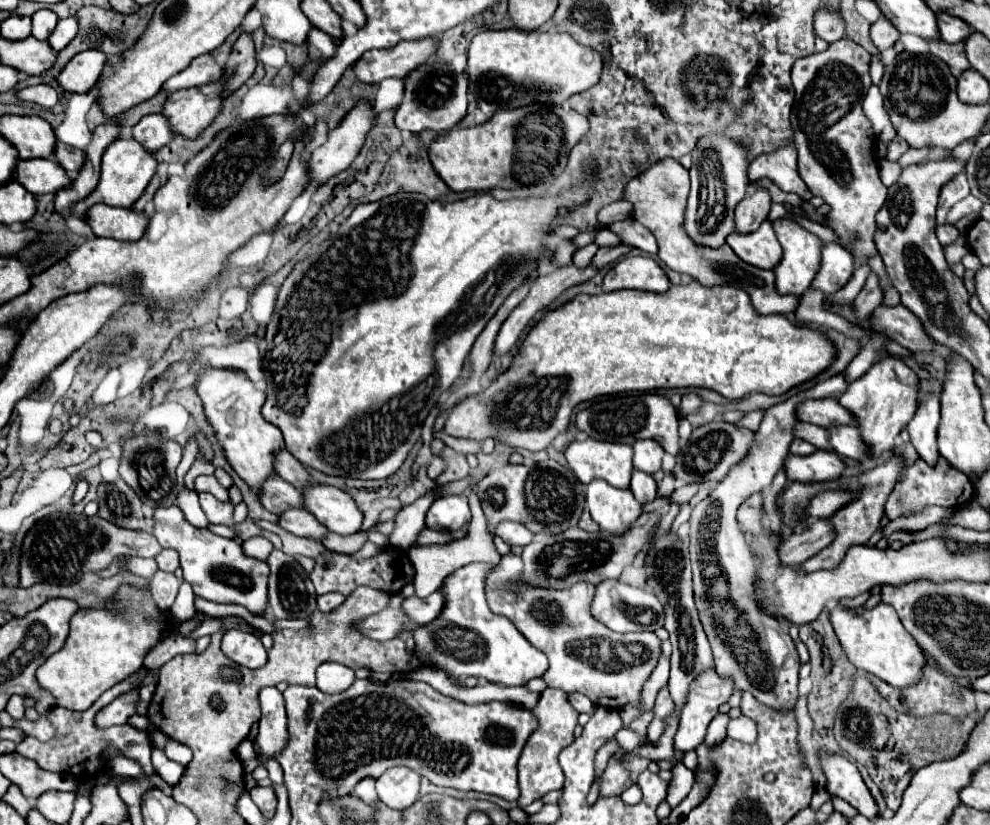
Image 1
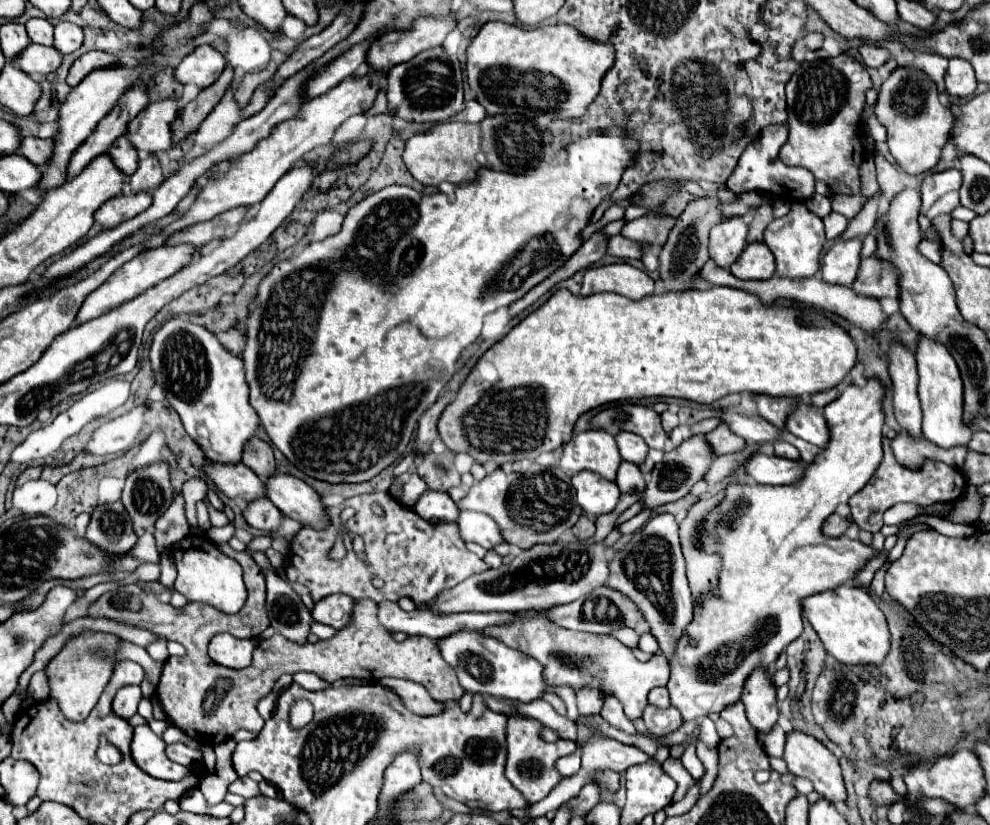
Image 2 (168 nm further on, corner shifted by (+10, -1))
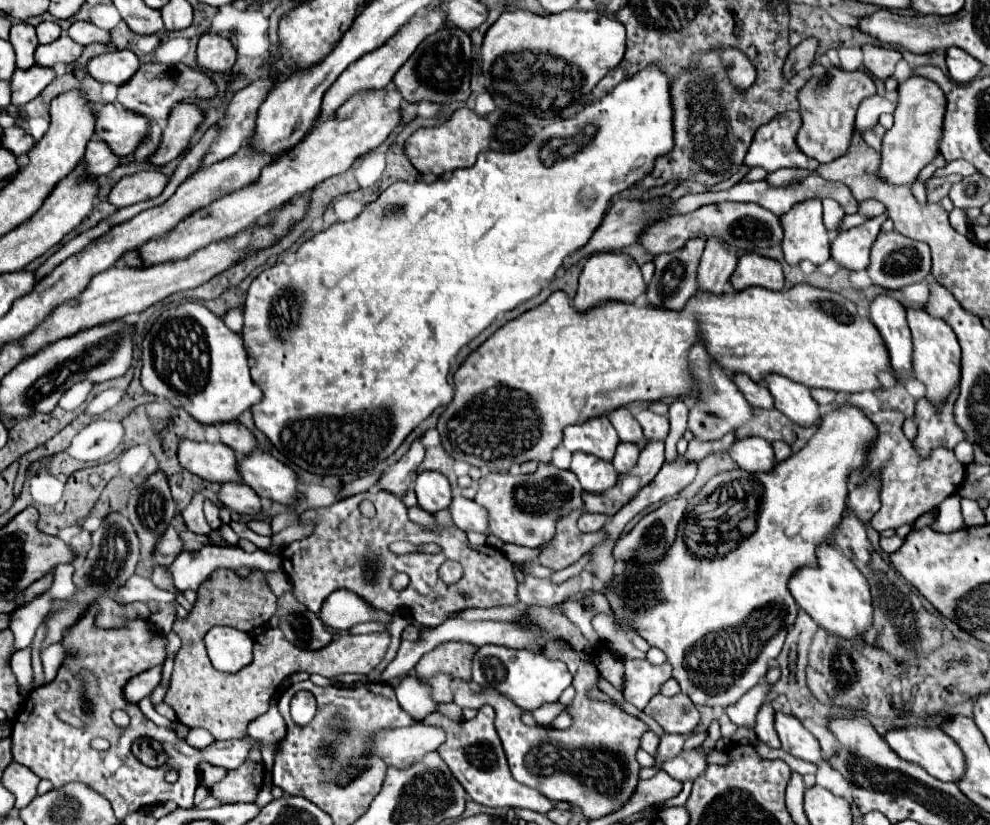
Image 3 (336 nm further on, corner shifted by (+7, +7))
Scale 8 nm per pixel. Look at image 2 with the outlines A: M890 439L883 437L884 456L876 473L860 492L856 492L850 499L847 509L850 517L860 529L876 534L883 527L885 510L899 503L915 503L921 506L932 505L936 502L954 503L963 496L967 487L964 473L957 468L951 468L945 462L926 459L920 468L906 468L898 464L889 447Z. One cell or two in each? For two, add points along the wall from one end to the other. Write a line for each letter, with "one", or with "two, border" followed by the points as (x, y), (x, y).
A: one

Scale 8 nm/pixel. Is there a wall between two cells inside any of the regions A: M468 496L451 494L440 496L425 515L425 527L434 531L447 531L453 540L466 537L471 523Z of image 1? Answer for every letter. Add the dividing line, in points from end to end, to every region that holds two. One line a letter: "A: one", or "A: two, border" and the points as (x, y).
A: one

